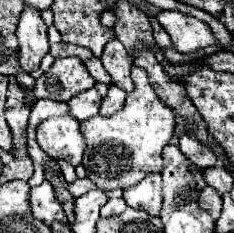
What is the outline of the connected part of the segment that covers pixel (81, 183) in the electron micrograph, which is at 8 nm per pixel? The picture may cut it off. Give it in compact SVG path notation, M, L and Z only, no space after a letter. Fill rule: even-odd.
M78 178L78 180L74 180L74 182L70 184L70 192L72 192L74 198L86 194L90 188L94 188L94 182L90 182L88 178Z

